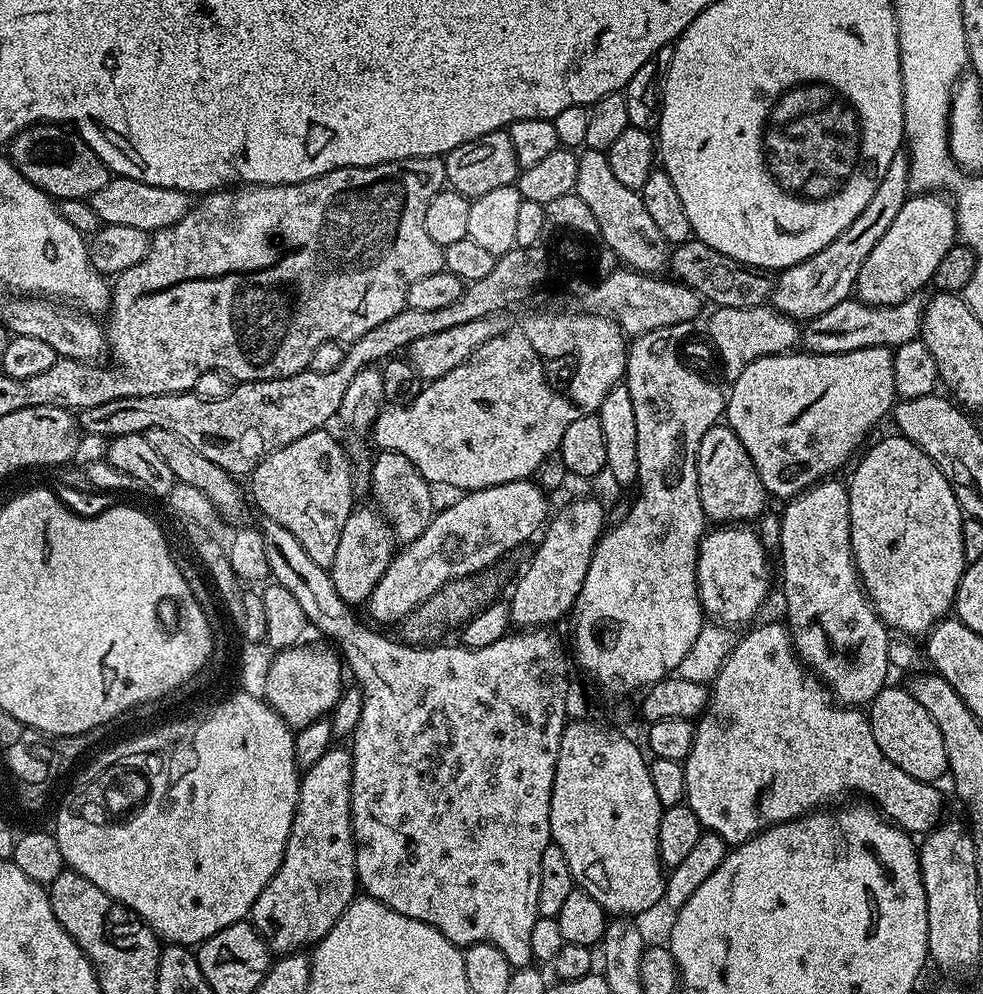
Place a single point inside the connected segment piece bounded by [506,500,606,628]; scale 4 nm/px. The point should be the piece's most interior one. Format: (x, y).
(547, 590)

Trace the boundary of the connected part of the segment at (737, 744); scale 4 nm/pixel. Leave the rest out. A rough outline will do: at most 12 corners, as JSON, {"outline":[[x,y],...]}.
{"outline":[[783,623],[737,639],[682,762],[730,846],[843,792],[909,834],[898,770]]}

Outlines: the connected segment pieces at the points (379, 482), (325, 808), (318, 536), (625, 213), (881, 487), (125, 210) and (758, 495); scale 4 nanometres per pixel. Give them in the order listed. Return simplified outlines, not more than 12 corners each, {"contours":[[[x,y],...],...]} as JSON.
{"contours":[[[380,450],[370,496],[397,541],[434,515],[433,489],[406,454]],[[352,754],[301,775],[284,857],[250,922],[319,944],[357,899]],[[319,428],[250,473],[250,500],[331,569],[354,507],[345,445]],[[607,152],[578,155],[576,196],[631,271],[660,274],[670,245]],[[891,434],[852,472],[850,542],[872,607],[923,637],[953,611],[966,519]],[[113,175],[87,202],[101,225],[155,234],[184,217],[182,190]],[[727,423],[698,446],[709,521],[756,522],[770,494]]]}

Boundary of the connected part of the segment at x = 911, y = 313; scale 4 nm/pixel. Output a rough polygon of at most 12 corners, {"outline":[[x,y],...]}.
{"outline":[[929,297],[849,298],[802,328],[817,356],[917,339]]}

